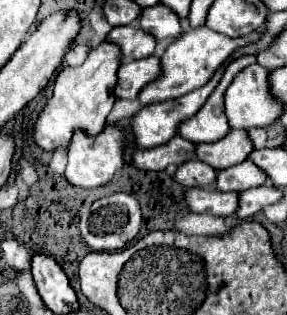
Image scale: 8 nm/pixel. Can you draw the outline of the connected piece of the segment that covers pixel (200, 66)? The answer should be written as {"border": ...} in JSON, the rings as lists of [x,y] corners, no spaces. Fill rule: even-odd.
{"border":[[[203,26],[201,30],[189,30],[185,32],[181,38],[177,38],[167,50],[165,54],[161,56],[161,80],[157,82],[151,82],[149,86],[145,86],[139,94],[139,102],[143,106],[149,106],[149,104],[157,104],[157,102],[165,102],[165,100],[173,100],[173,98],[179,98],[191,90],[197,90],[201,86],[205,86],[215,70],[241,46],[247,46],[247,44],[255,44],[259,38],[261,38],[263,30],[255,30],[253,34],[247,34],[247,36],[241,36],[241,38],[225,38],[223,34],[215,34],[213,30],[209,30],[207,26]]]}

